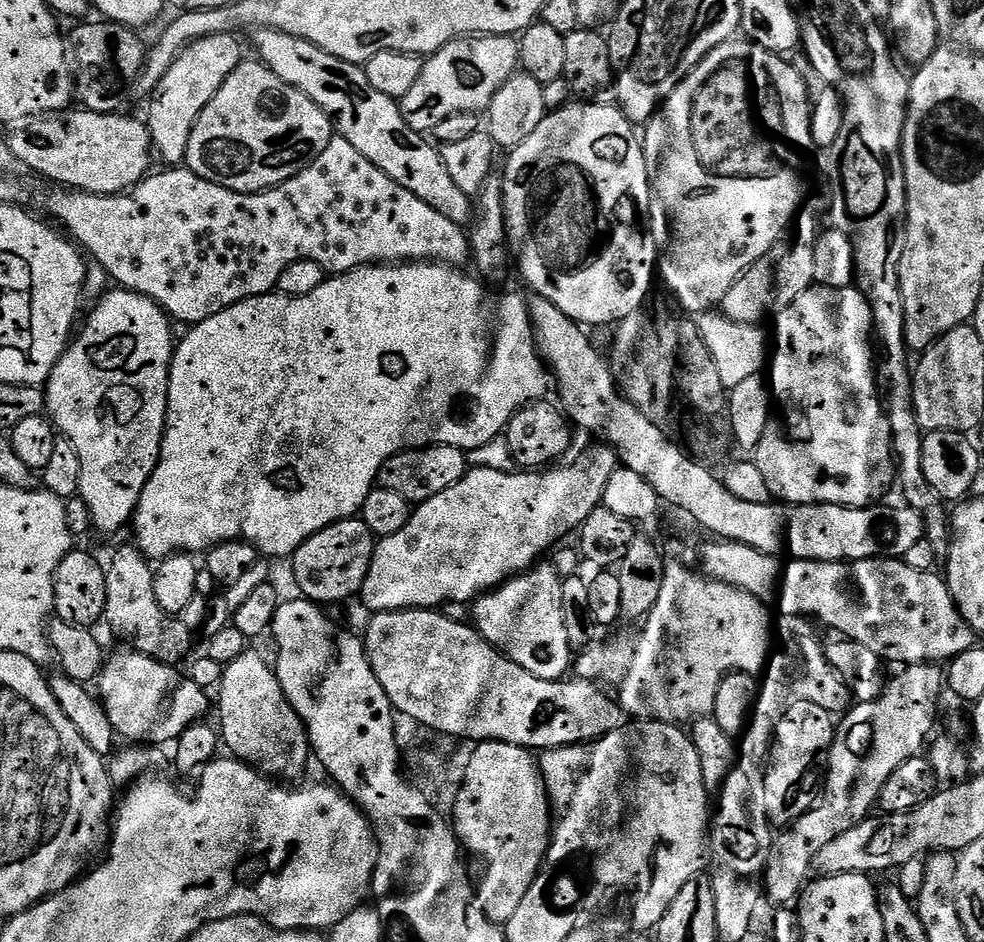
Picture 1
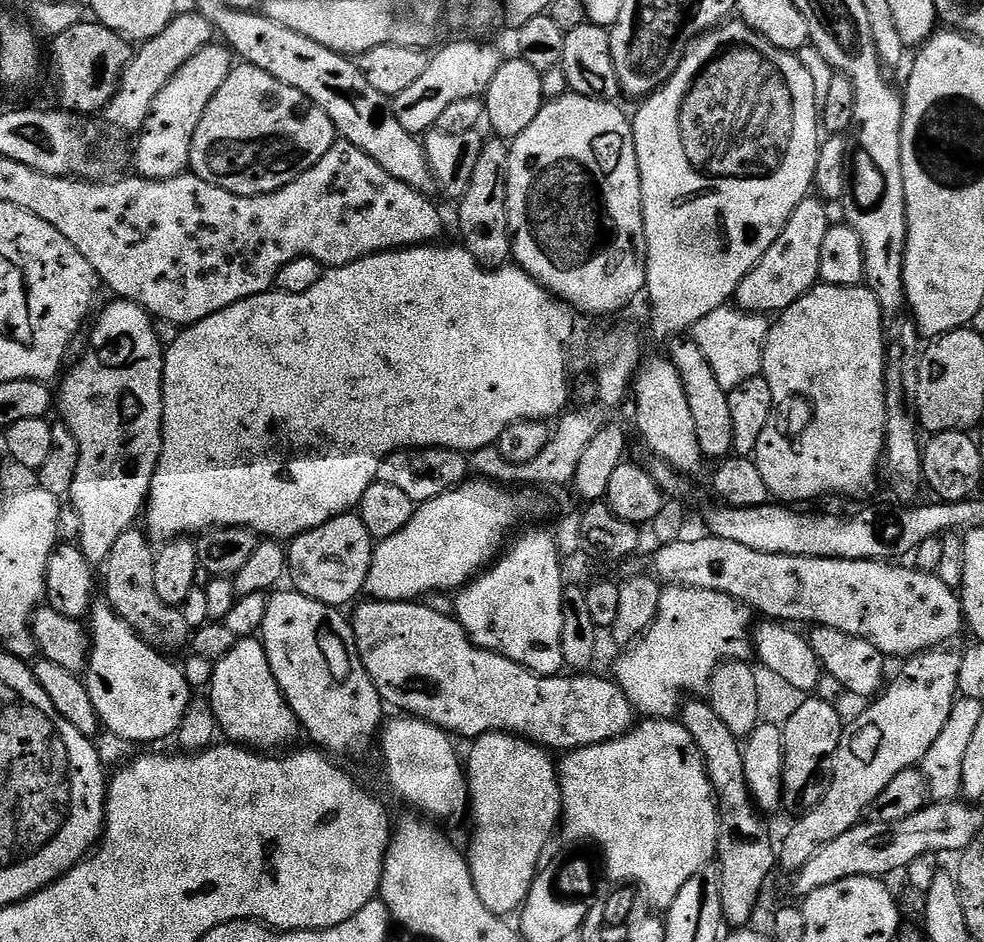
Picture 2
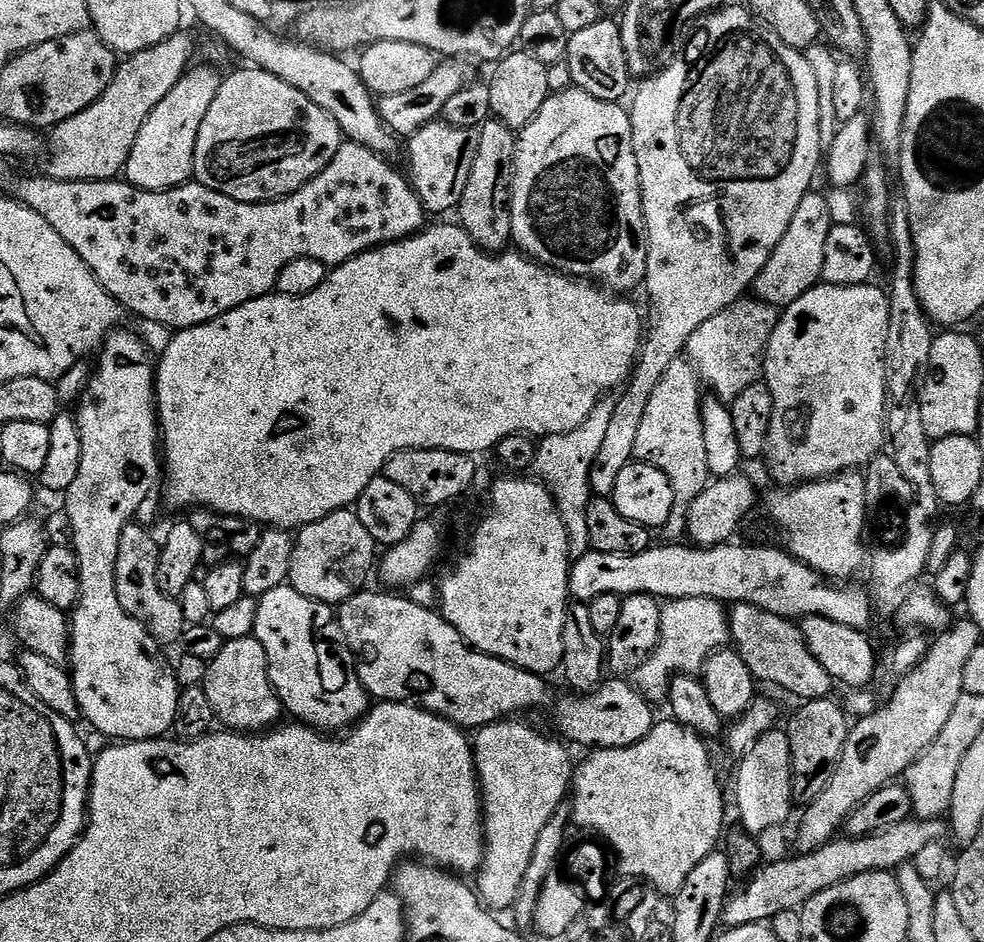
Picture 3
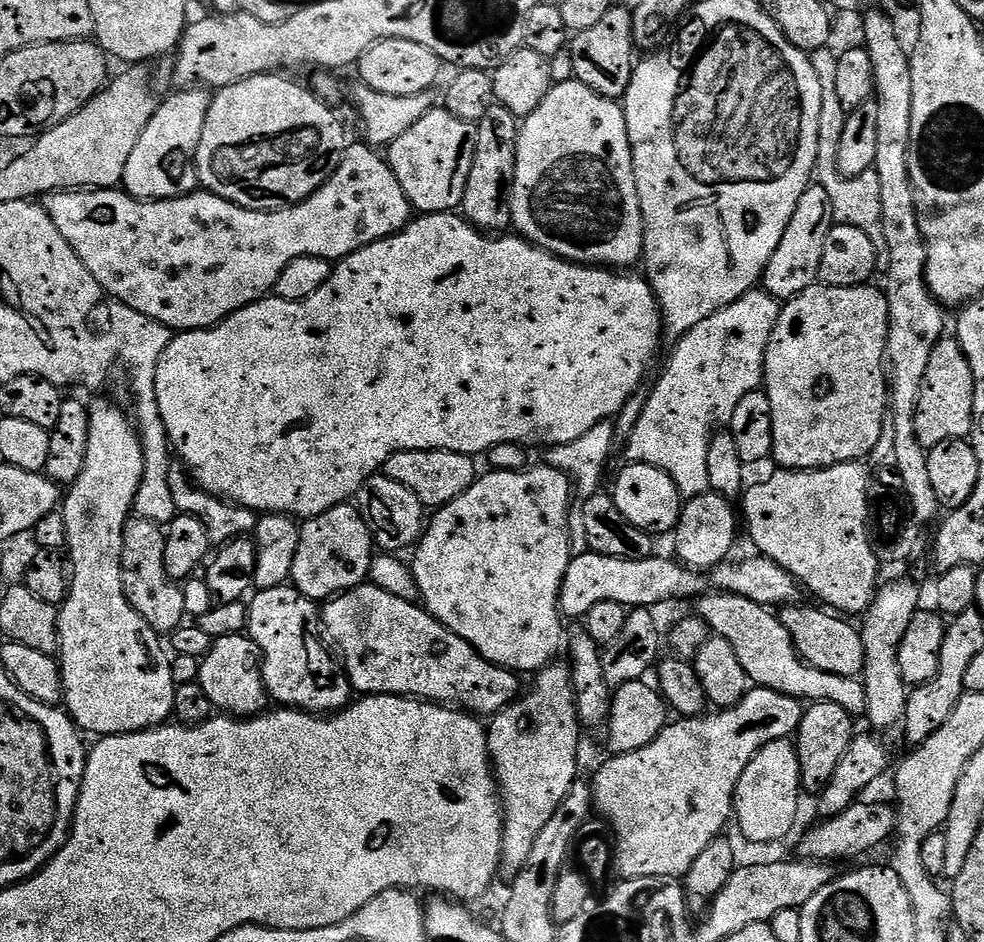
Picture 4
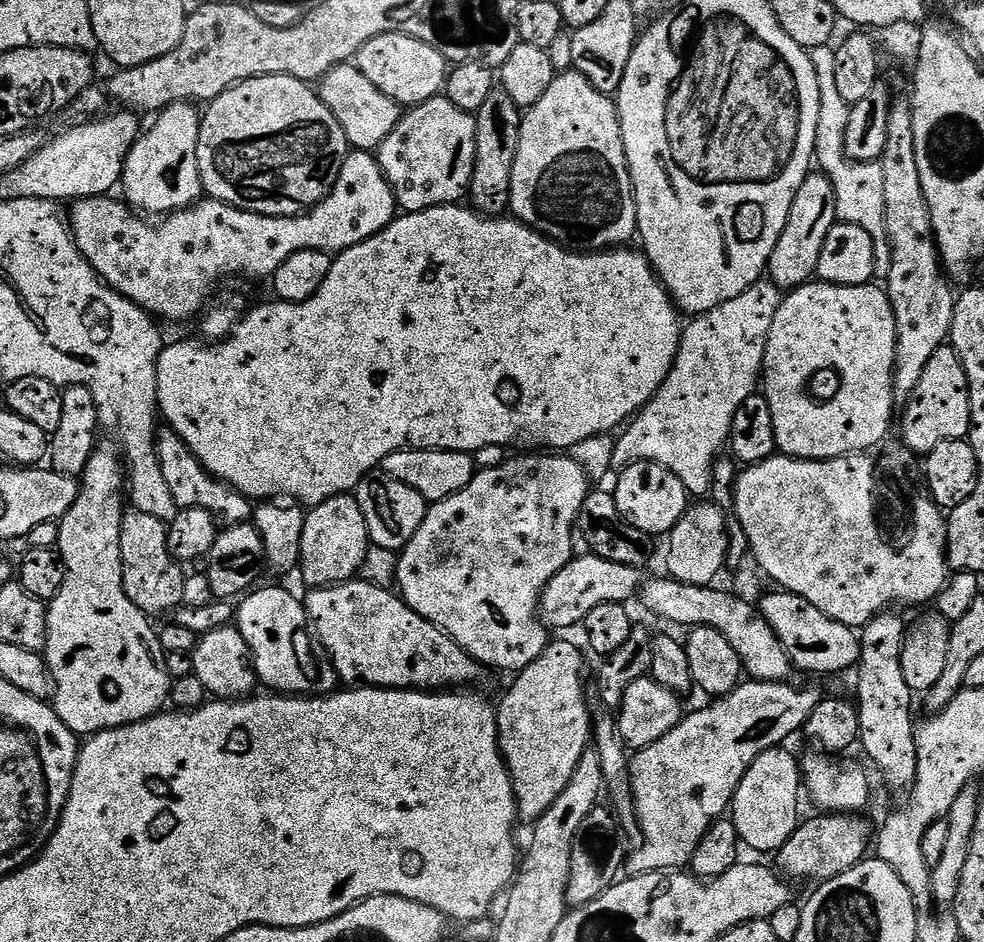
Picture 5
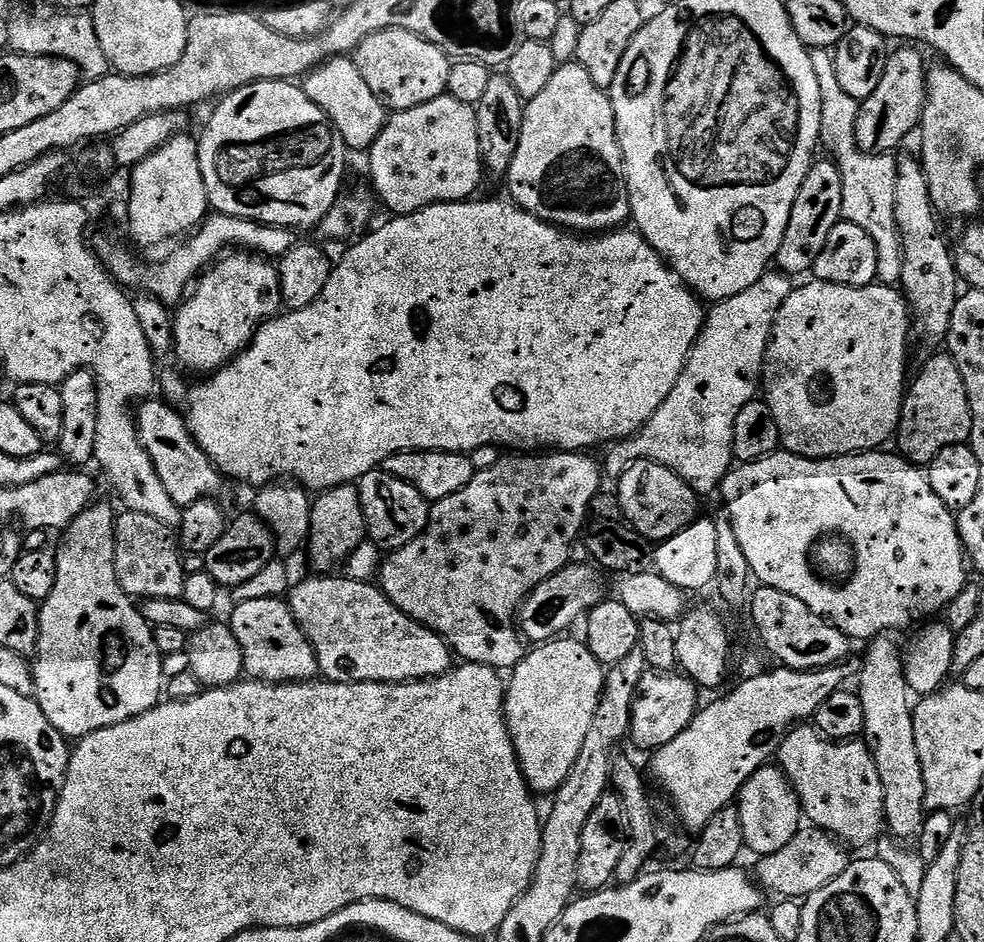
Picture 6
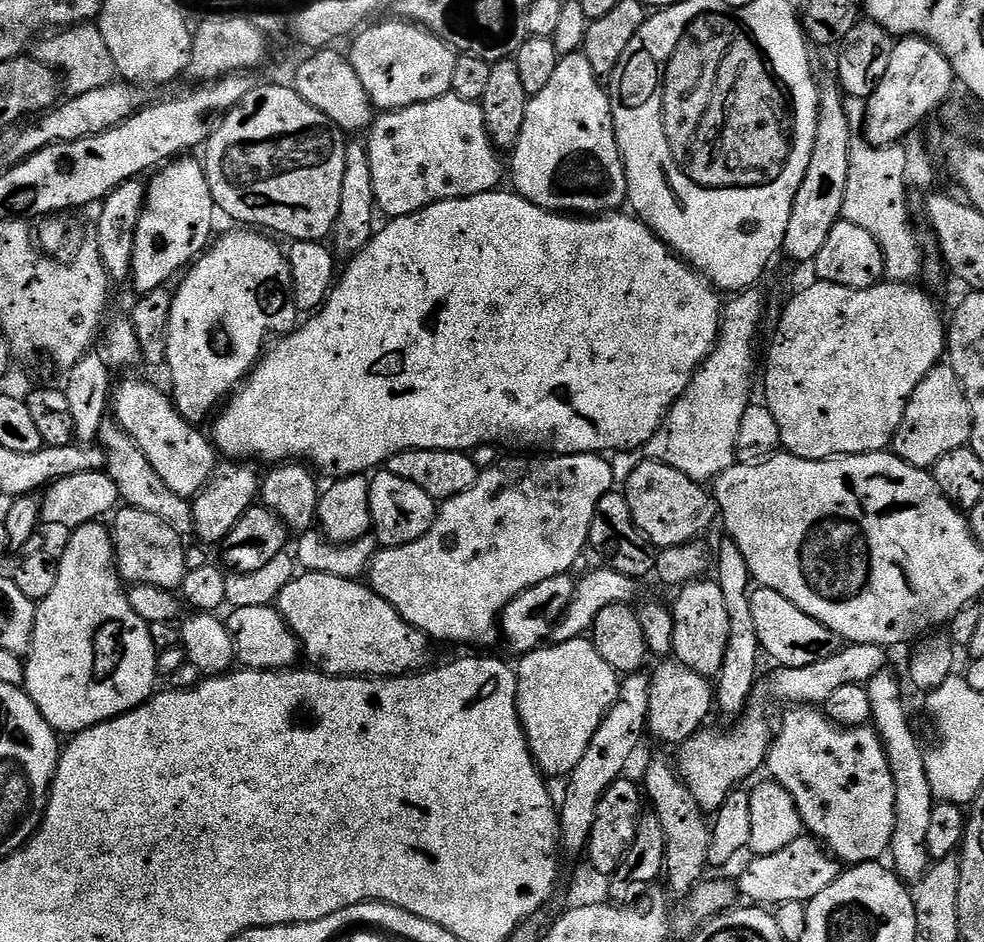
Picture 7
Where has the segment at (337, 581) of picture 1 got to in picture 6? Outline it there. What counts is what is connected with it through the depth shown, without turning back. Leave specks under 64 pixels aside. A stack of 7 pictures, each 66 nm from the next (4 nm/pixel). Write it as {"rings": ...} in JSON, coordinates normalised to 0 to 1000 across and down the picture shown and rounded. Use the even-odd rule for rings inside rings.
{"rings":[[[345,514],[324,523],[317,533],[315,567],[311,579],[311,587],[317,593],[320,606],[333,609],[345,604],[355,588],[371,576],[373,563],[368,546],[366,520],[362,514]]]}

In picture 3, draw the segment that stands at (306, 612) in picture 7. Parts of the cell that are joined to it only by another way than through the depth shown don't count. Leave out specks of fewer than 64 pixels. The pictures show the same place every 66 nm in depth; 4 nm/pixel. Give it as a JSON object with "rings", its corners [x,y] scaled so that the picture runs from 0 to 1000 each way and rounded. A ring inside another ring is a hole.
{"rings":[[[367,626],[359,631],[357,635],[351,637],[343,645],[343,665],[348,669],[350,679],[358,688],[364,702],[364,712],[366,714],[366,723],[370,725],[370,731],[374,735],[375,740],[382,745],[397,745],[400,747],[422,747],[440,756],[443,760],[448,760],[450,764],[455,764],[459,769],[464,769],[466,773],[473,775],[487,775],[495,769],[501,769],[507,764],[515,764],[517,762],[527,761],[528,756],[537,756],[540,752],[549,752],[557,743],[557,726],[552,717],[536,713],[526,707],[522,707],[513,701],[507,701],[504,696],[499,696],[493,692],[488,692],[485,688],[477,688],[474,680],[470,677],[470,673],[465,673],[465,669],[461,669],[461,665],[457,665],[457,660],[453,660],[446,649],[430,645],[421,639],[415,637],[414,632],[399,631],[397,627],[390,628],[374,628],[375,626]]]}

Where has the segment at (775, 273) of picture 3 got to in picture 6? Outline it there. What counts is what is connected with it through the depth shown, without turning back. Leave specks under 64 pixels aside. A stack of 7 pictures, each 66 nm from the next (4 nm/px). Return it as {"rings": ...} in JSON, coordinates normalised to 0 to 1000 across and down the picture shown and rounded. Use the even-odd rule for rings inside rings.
{"rings":[[[830,169],[819,185],[819,193],[815,193],[815,202],[811,202],[811,210],[807,210],[807,223],[803,223],[803,236],[799,236],[799,248],[788,274],[788,283],[806,295],[812,295],[816,289],[824,290],[831,270],[835,270],[835,261],[839,261],[839,253],[843,253],[843,244],[855,234],[856,185],[849,170]]]}

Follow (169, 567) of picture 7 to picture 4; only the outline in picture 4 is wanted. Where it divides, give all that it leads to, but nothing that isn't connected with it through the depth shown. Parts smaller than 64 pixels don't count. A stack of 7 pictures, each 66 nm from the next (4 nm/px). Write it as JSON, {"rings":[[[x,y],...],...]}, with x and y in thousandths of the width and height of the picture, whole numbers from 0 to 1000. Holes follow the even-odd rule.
{"rings":[[[144,546],[135,547],[126,559],[126,574],[124,575],[124,622],[128,626],[128,635],[140,652],[152,666],[164,673],[174,673],[188,661],[191,649],[185,631],[186,623],[180,617],[174,616],[169,609],[169,592],[167,591],[168,562],[164,557],[152,554]]]}

